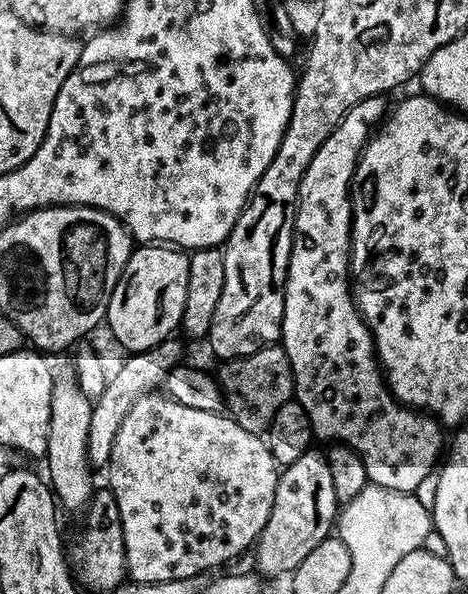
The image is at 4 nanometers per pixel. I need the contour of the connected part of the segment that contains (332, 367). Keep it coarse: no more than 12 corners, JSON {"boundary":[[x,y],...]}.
{"boundary":[[389,105],[299,184],[281,344],[312,434],[415,493],[440,422],[395,400],[351,295],[351,182]]}

